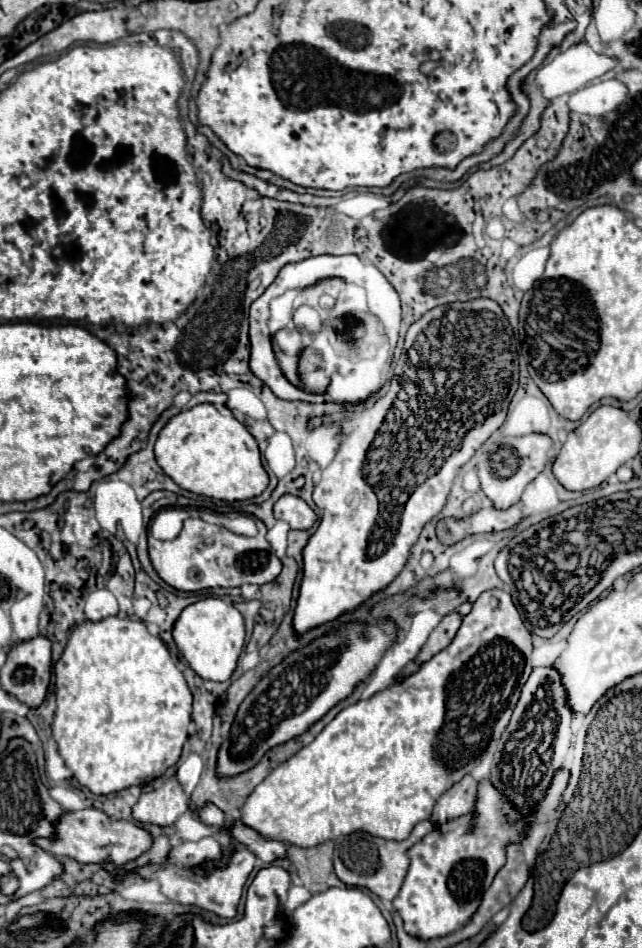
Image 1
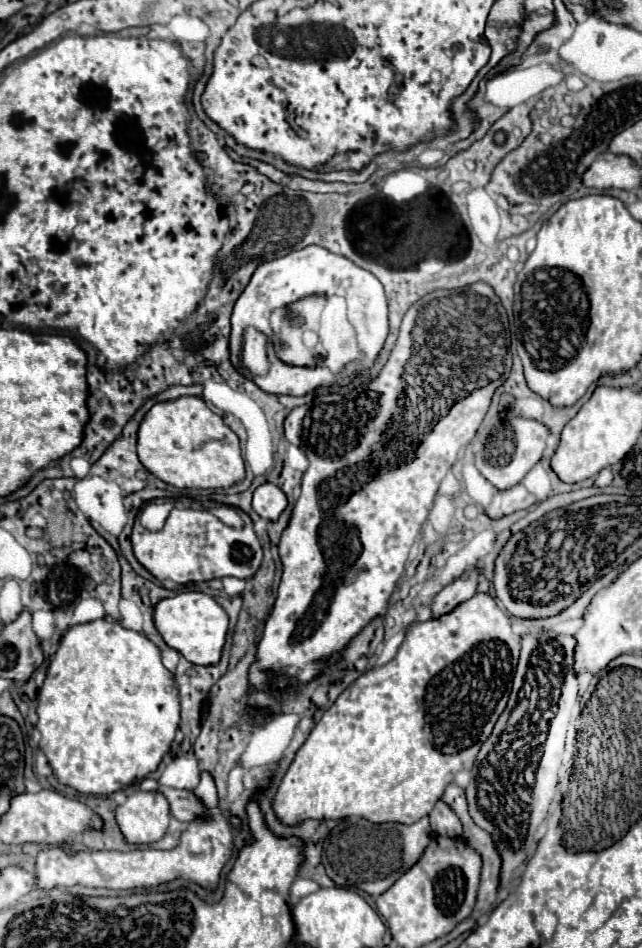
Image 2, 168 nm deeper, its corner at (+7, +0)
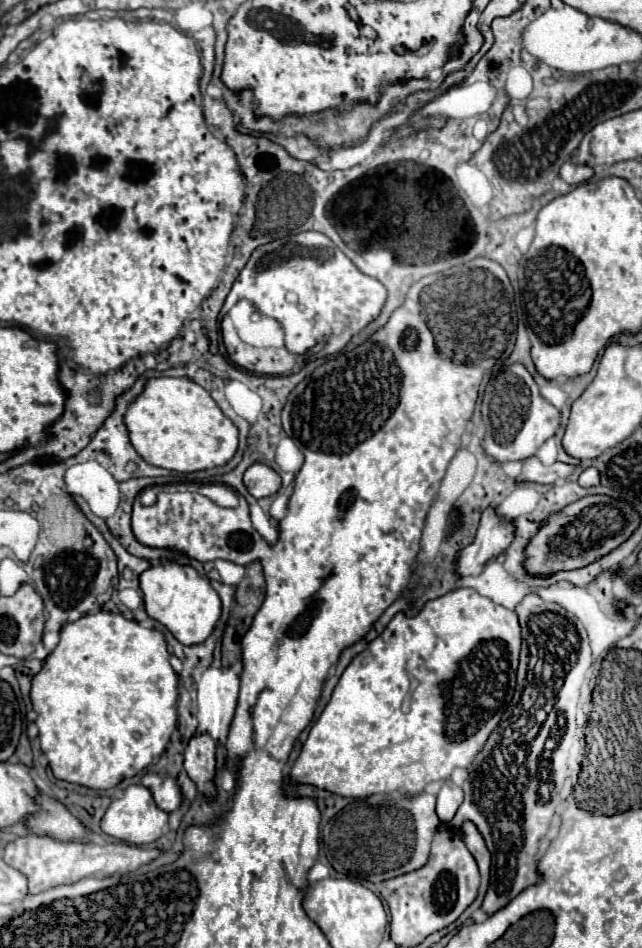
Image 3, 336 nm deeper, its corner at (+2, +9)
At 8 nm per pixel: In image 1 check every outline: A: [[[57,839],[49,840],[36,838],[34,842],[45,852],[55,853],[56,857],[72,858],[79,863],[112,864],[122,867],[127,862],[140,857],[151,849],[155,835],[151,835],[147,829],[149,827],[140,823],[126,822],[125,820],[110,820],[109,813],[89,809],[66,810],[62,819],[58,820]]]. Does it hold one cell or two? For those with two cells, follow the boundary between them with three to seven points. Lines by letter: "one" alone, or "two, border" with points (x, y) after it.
A: one

